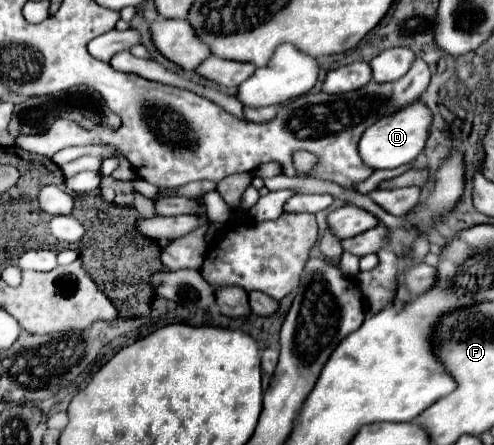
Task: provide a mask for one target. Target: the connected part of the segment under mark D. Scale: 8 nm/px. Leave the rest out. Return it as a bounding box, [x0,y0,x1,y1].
[358,102,432,170]

